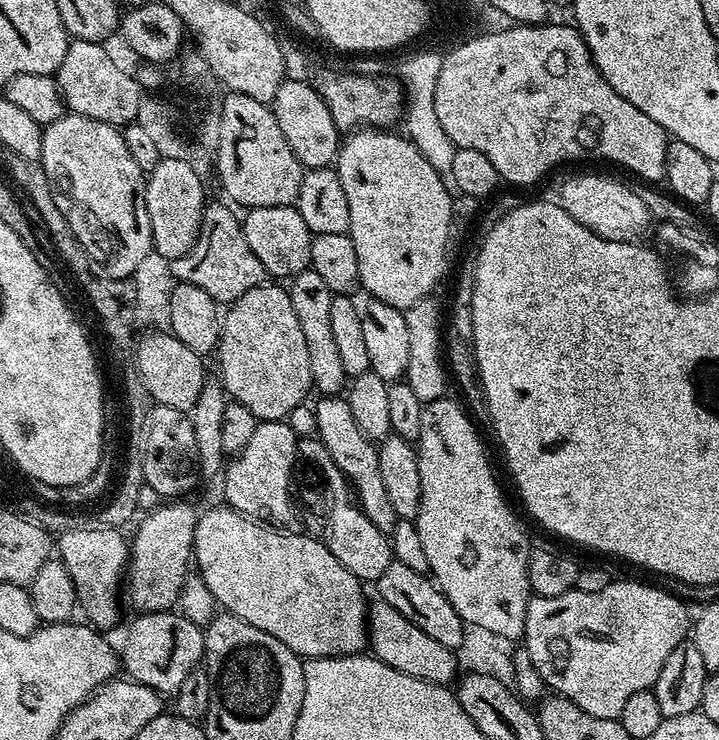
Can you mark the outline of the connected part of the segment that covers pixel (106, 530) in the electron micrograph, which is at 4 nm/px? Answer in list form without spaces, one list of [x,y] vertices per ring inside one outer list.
[[[95,526],[96,528],[72,528],[58,536],[58,559],[64,563],[76,587],[79,607],[84,608],[87,623],[97,630],[112,628],[120,620],[120,596],[122,600],[122,581],[126,576],[126,565],[130,560],[130,548],[120,528]]]

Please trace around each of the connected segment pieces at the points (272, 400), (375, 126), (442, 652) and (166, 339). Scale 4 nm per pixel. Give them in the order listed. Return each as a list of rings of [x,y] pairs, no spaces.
[[[265,282],[254,286],[254,290],[246,290],[246,294],[242,294],[242,298],[234,301],[227,311],[225,311],[228,313],[223,313],[222,323],[220,325],[220,339],[218,341],[218,353],[220,352],[220,373],[218,373],[218,376],[224,385],[227,395],[233,401],[246,406],[247,410],[252,411],[260,422],[288,418],[288,415],[307,398],[308,392],[311,393],[313,391],[312,375],[310,374],[310,354],[306,354],[306,338],[302,334],[302,326],[298,326],[298,314],[294,314],[294,306],[290,302],[290,294],[287,287],[281,286],[279,288],[276,284],[279,283]]]
[[[328,72],[318,83],[318,91],[341,134],[391,129],[396,126],[392,124],[401,123],[406,112],[406,92],[396,78],[383,84],[372,76],[359,76],[356,72]]]
[[[383,602],[371,605],[368,614],[368,638],[371,655],[402,674],[410,674],[419,680],[441,686],[451,685],[457,679],[457,653],[451,648],[442,646],[442,642],[430,638],[430,634],[418,630],[418,626],[414,626],[414,622],[402,618],[402,614],[398,614],[398,610],[394,610],[394,606]]]
[[[152,330],[149,336],[144,336],[140,340],[140,345],[136,348],[136,365],[135,371],[139,373],[141,382],[145,384],[146,390],[152,396],[156,404],[162,406],[170,406],[179,412],[191,412],[195,403],[198,402],[198,396],[202,393],[202,388],[206,381],[204,374],[204,364],[201,353],[190,350],[190,346],[186,346],[179,340],[177,336],[173,336],[171,331],[156,332],[160,330]]]

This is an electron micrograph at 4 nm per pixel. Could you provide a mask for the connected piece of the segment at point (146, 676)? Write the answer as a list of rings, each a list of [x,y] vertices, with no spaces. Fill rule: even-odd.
[[[175,611],[145,612],[128,628],[122,648],[122,668],[127,679],[150,686],[161,694],[175,694],[204,658],[204,628]]]

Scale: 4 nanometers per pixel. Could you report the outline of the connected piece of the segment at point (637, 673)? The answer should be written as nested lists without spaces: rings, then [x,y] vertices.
[[[616,578],[613,579],[610,586],[605,586],[602,590],[594,590],[594,594],[573,590],[557,596],[529,595],[522,644],[527,651],[528,657],[532,659],[532,664],[538,670],[538,674],[543,678],[545,685],[555,695],[565,696],[570,702],[574,702],[574,706],[586,710],[586,714],[594,714],[594,718],[619,720],[622,714],[622,706],[626,706],[627,700],[632,695],[647,692],[655,685],[656,679],[662,674],[662,666],[666,666],[666,658],[670,658],[670,654],[674,654],[674,650],[679,644],[685,643],[689,632],[690,612],[688,616],[687,606],[678,597],[671,596],[670,593],[663,592],[662,589],[655,588],[652,584],[639,584],[636,580],[620,580],[620,578]]]

